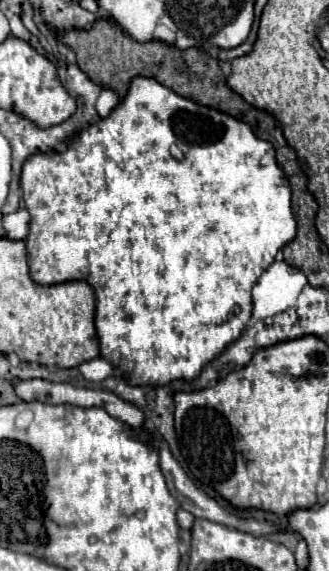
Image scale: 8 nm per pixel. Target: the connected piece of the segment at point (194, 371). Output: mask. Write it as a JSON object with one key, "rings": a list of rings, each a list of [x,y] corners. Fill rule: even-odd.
{"rings":[[[135,77],[131,87],[109,117],[91,123],[87,129],[79,131],[69,139],[69,145],[63,153],[37,153],[27,157],[21,171],[21,191],[23,205],[31,215],[29,235],[27,235],[27,257],[29,271],[35,283],[55,285],[65,281],[87,281],[95,289],[97,313],[95,327],[101,345],[101,357],[113,361],[115,367],[125,369],[125,377],[133,385],[167,385],[175,379],[195,379],[203,365],[217,357],[229,343],[233,343],[251,319],[251,287],[257,283],[261,273],[275,261],[277,251],[293,241],[297,233],[297,221],[291,209],[291,189],[285,173],[275,161],[275,149],[269,141],[259,139],[253,129],[225,115],[217,109],[199,105],[191,99],[177,95],[175,91],[163,87],[155,79]],[[179,145],[183,159],[177,161],[169,155],[169,147]]]}

